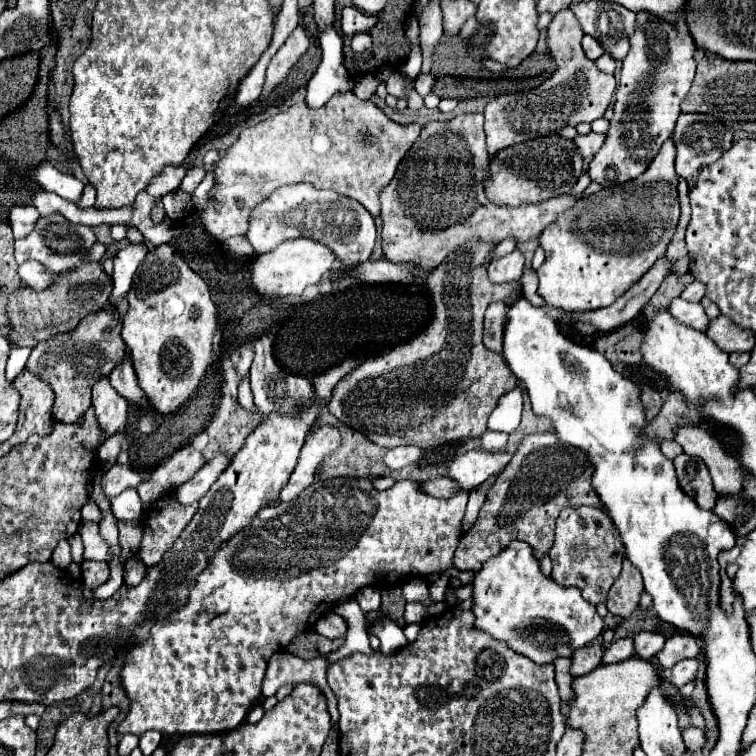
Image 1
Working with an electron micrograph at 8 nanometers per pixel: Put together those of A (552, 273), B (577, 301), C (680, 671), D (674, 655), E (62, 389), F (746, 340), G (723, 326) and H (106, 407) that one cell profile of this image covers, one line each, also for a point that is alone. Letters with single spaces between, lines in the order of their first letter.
A B
C
D
E
F G
H

